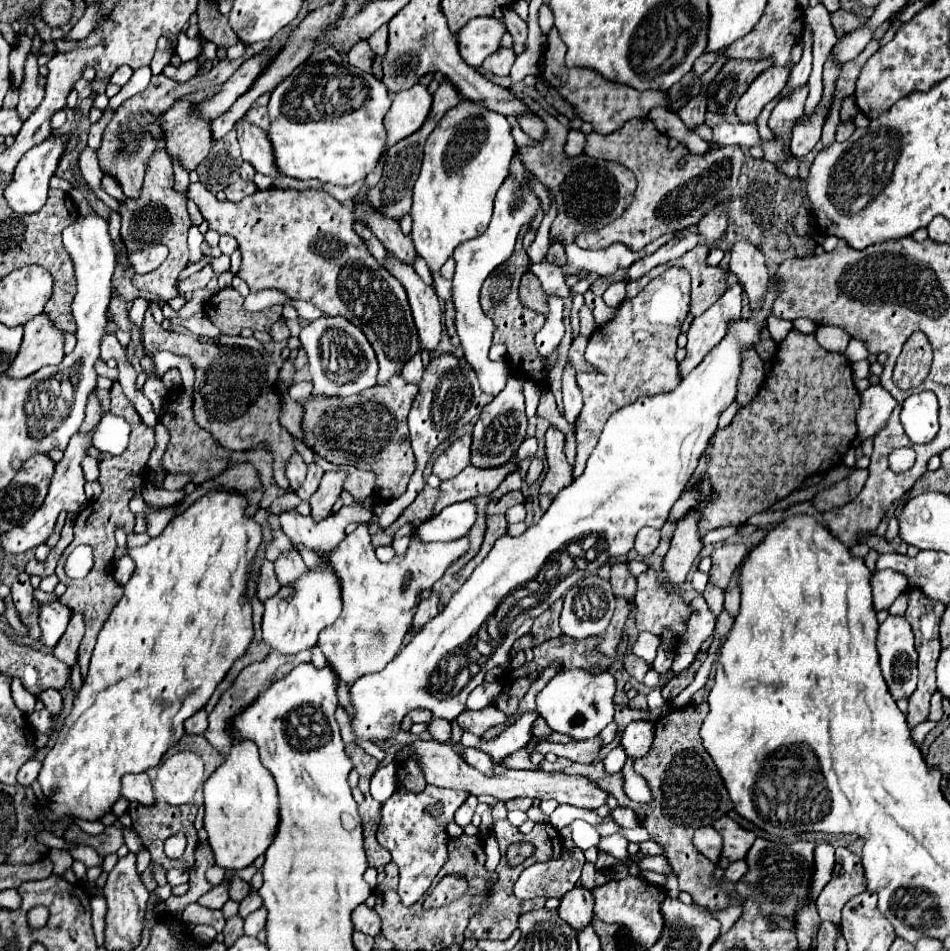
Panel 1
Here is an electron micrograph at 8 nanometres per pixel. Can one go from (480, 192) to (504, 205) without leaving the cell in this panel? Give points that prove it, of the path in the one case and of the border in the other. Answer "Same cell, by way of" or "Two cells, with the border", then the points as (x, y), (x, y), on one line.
Two cells, with the border (479, 237), (479, 235), (482, 235), (487, 230), (488, 224), (491, 222), (496, 194), (502, 187), (503, 181), (510, 175), (511, 164)

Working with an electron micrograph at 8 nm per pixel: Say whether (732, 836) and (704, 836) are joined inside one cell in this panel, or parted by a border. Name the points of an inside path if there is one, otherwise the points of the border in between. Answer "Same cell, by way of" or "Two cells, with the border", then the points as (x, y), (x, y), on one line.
Two cells, with the border (713, 826), (721, 834), (721, 837), (723, 838), (721, 856), (719, 857), (719, 862), (717, 864)

